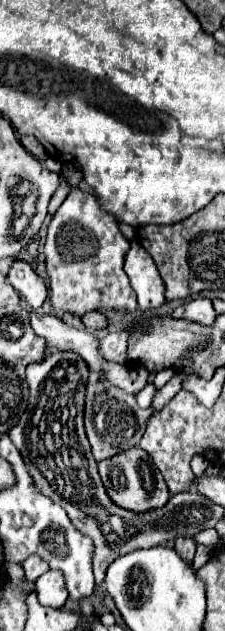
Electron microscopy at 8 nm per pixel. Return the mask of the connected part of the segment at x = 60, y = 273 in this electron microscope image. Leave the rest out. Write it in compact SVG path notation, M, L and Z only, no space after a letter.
M72 190L54 214L44 246L52 304L76 318L96 308L134 312L136 294L124 272L124 256L128 248L130 244L118 230L116 218L104 212L94 196L82 190Z

